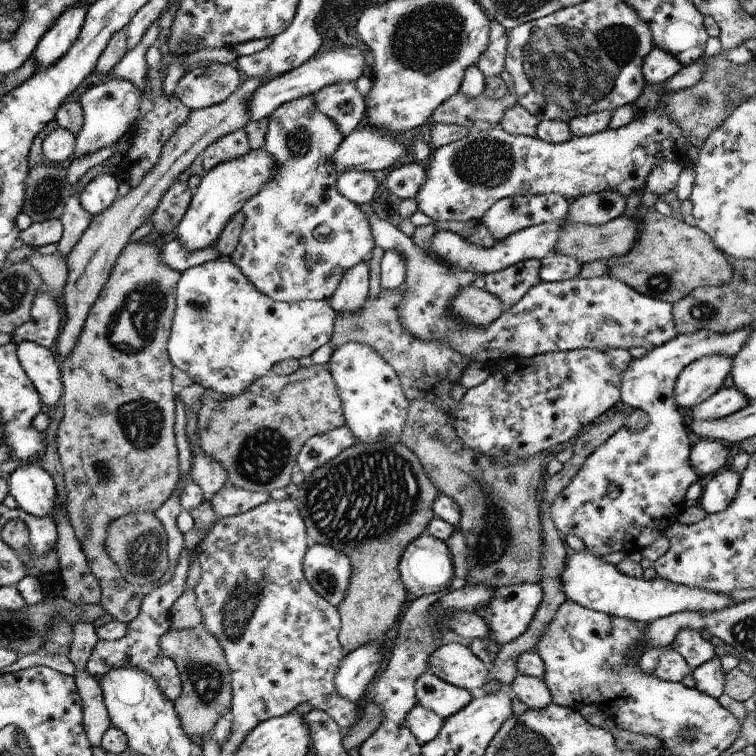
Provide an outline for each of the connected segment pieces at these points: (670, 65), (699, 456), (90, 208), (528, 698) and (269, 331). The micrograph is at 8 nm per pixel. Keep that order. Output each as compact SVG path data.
M654 47L644 58L642 76L648 84L661 85L670 80L676 72L680 72L682 67L678 58L674 58L673 54L668 54L668 52Z
M710 439L693 440L690 464L698 475L716 474L729 467L731 446Z
M100 174L86 184L79 194L79 203L90 216L104 213L118 199L118 187L117 174Z
M518 675L510 684L510 690L528 708L546 708L552 704L552 694L541 678Z
M218 258L218 260L211 260L193 266L184 272L181 272L180 280L176 287L176 308L171 328L170 336L168 337L168 354L174 368L180 368L182 372L186 372L192 382L204 386L204 388L210 388L210 390L216 390L219 394L224 394L224 397L236 396L236 394L242 394L246 388L257 378L262 378L264 375L271 371L271 368L279 361L288 359L300 359L302 356L311 356L311 354L318 350L325 344L330 344L332 335L334 334L334 325L336 318L336 311L330 306L329 300L305 300L300 302L282 302L273 301L272 298L268 298L266 294L262 294L252 282L248 281L248 278L242 274L239 268L231 261L230 258Z

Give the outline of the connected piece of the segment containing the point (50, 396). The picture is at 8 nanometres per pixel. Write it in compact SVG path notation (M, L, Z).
M24 340L17 346L19 361L28 378L35 383L44 404L52 409L62 398L63 376L56 353L30 340Z

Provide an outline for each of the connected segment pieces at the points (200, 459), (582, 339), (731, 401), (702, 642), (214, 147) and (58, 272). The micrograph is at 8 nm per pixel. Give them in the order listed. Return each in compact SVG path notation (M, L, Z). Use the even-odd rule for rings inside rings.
M199 446L194 450L190 478L202 489L206 501L212 500L216 492L224 488L227 472Z
M360 204L362 212L366 212L368 222L370 222L370 232L374 237L375 246L378 246L388 252L396 250L404 256L406 260L406 280L404 298L402 304L398 306L400 312L400 322L402 328L406 328L416 340L422 342L442 342L448 344L452 350L456 350L462 356L468 356L472 362L502 363L507 359L532 358L549 352L560 352L578 349L600 349L607 348L636 348L642 346L647 351L654 350L658 346L674 340L678 336L673 318L673 305L669 302L661 301L657 298L647 297L636 292L634 288L626 286L620 280L614 280L612 276L602 275L585 279L580 277L570 278L570 280L560 280L554 282L540 281L536 286L532 286L514 306L506 308L496 318L492 324L486 328L474 328L466 326L460 322L460 318L450 314L450 302L452 298L466 286L470 286L477 278L477 274L464 272L464 270L453 269L445 265L442 261L434 260L430 254L427 254L422 248L418 248L412 238L402 233L397 226L390 222L380 219L374 208L369 204Z
M723 386L708 400L703 400L702 404L687 410L685 415L694 420L718 420L746 408L749 404L748 398L736 386Z
M690 628L680 630L676 634L671 647L682 655L692 671L694 668L698 668L700 664L704 664L704 662L708 662L708 660L712 660L716 656L712 643L702 638L700 631L696 632L696 630L690 630Z
M244 127L239 128L226 136L219 137L216 142L202 151L203 168L205 171L212 170L214 166L222 164L222 162L236 160L236 158L248 154L250 150Z
M35 250L34 254L24 261L38 271L47 290L48 286L52 286L52 290L56 290L60 298L63 296L68 273L67 258L63 258L57 250L49 255L41 255Z

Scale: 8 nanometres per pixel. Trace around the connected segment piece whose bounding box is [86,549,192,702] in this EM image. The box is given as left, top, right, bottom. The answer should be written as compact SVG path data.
M182 549L180 558L178 558L176 563L173 563L174 574L172 574L172 578L166 584L147 591L142 601L140 614L132 622L128 623L126 636L122 636L120 640L113 641L98 639L98 644L94 646L92 656L90 656L86 664L86 674L94 676L98 684L100 684L102 676L108 674L112 668L132 666L132 668L148 672L156 680L158 688L164 692L166 700L174 702L180 696L182 681L178 674L178 667L171 658L165 657L162 654L158 637L166 634L168 629L170 629L170 608L174 606L178 596L186 590L186 577L188 576L188 570L190 570L190 562L192 562L192 552L190 551L190 549Z

